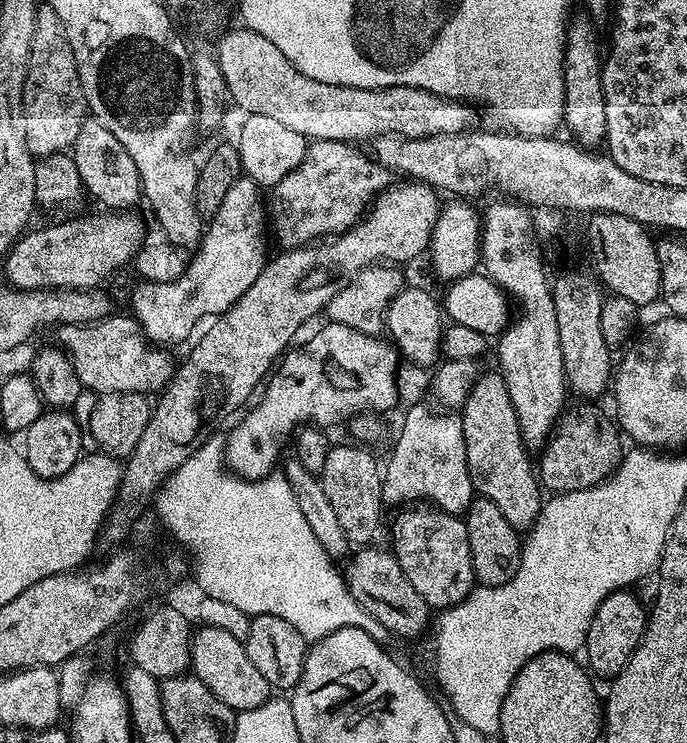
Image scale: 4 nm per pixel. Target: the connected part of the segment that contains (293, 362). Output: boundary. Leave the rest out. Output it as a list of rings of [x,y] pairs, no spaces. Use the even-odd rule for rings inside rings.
[[[328,322],[300,349],[289,349],[281,357],[277,368],[267,381],[262,400],[225,439],[225,465],[228,470],[244,480],[260,480],[275,471],[280,456],[280,444],[306,425],[331,428],[340,422],[347,423],[355,415],[390,409],[397,405],[400,376],[400,354],[382,338],[362,334],[341,323]]]

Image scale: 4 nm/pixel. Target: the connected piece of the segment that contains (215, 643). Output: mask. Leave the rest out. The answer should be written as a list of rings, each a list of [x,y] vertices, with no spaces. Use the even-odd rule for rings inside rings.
[[[204,624],[193,631],[190,668],[195,676],[208,687],[210,694],[214,694],[214,698],[222,698],[222,702],[226,702],[226,706],[230,706],[235,713],[254,710],[258,706],[262,706],[262,702],[266,702],[274,692],[273,687],[268,684],[261,671],[250,662],[245,641],[234,638],[234,634],[226,634],[226,630],[218,630],[218,626]]]

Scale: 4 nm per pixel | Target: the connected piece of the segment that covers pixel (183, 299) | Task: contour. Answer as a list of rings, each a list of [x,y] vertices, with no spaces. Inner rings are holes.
[[[242,176],[230,186],[217,214],[209,219],[193,253],[195,256],[189,259],[183,274],[169,285],[148,281],[137,283],[130,296],[130,310],[151,343],[160,346],[160,320],[192,320],[193,324],[188,324],[188,330],[192,332],[201,315],[220,315],[228,311],[257,280],[268,261],[266,244],[261,236],[264,226],[266,228],[266,208],[260,195],[259,185]],[[160,296],[166,297],[160,300]],[[160,304],[164,304],[164,312],[172,312],[172,316],[160,316]]]

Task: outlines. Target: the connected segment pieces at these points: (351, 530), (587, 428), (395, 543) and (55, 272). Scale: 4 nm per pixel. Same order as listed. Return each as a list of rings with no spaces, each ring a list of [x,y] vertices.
[[[337,443],[326,456],[324,469],[318,475],[326,498],[334,505],[338,523],[346,533],[349,545],[368,546],[380,532],[380,515],[386,511],[384,503],[384,477],[381,465],[371,456],[369,449],[355,443]]]
[[[595,407],[572,408],[561,415],[555,429],[555,435],[551,437],[549,443],[545,444],[538,456],[538,479],[549,493],[573,492],[574,490],[586,490],[595,484],[603,484],[613,472],[620,466],[622,459],[622,447],[620,448],[621,433],[617,425],[607,420],[600,412],[595,412]]]
[[[412,506],[397,512],[400,513],[392,528],[390,548],[398,566],[402,566],[402,574],[410,578],[414,590],[422,594],[429,609],[453,608],[468,599],[477,582],[467,523],[460,516],[451,516],[435,506]]]
[[[104,210],[101,216],[88,216],[85,220],[68,220],[65,224],[52,224],[37,232],[28,230],[8,250],[3,261],[7,283],[22,290],[39,288],[95,289],[119,264],[133,259],[145,243],[146,237],[131,220],[131,215],[120,210]]]

